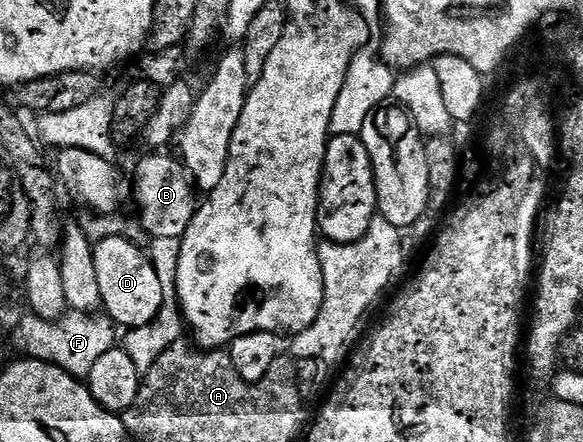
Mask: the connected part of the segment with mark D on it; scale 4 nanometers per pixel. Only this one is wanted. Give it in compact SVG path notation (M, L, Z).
M123 235L103 238L93 245L94 268L97 269L98 288L102 295L101 305L115 325L128 330L148 324L164 303L158 274L154 271L149 255L140 249L137 243Z

